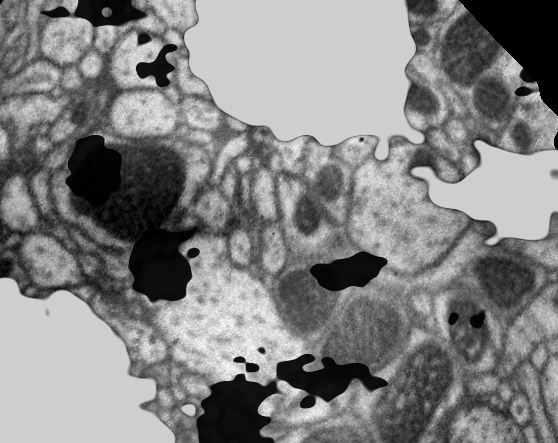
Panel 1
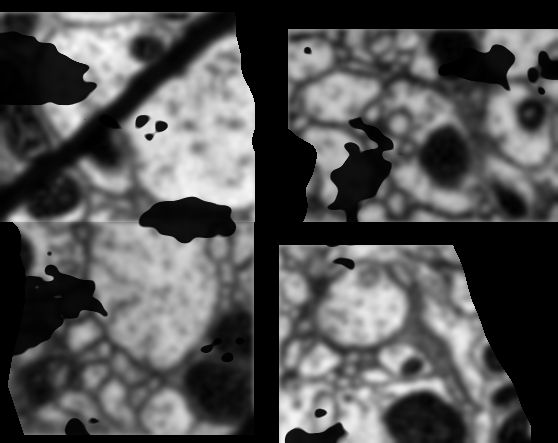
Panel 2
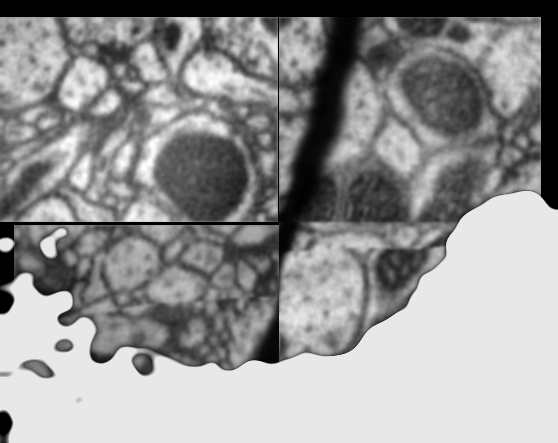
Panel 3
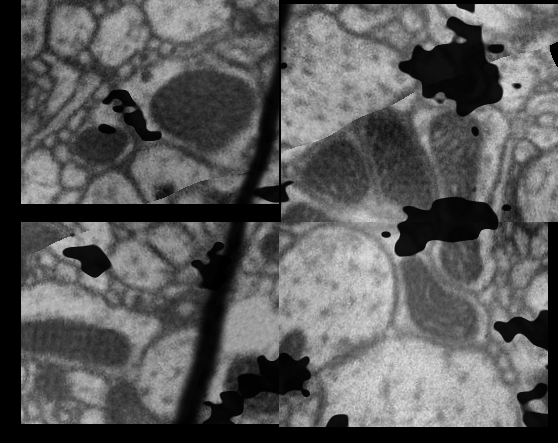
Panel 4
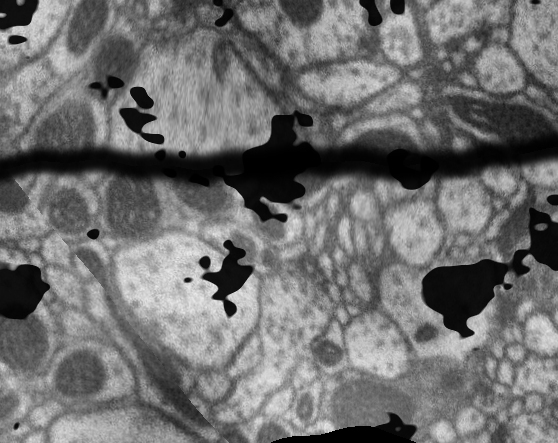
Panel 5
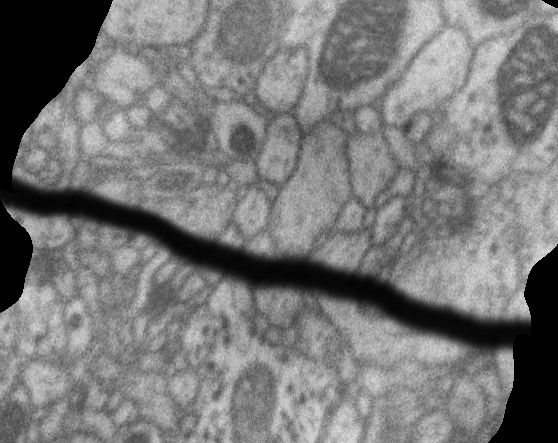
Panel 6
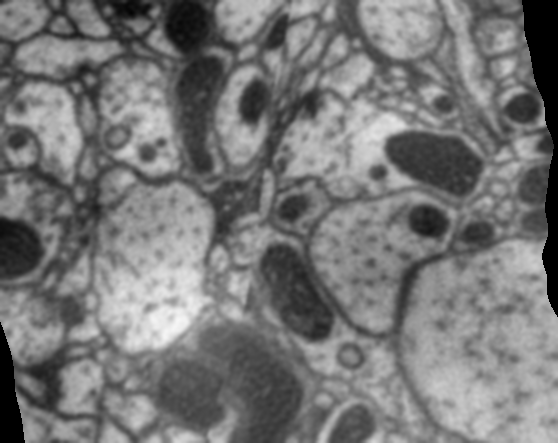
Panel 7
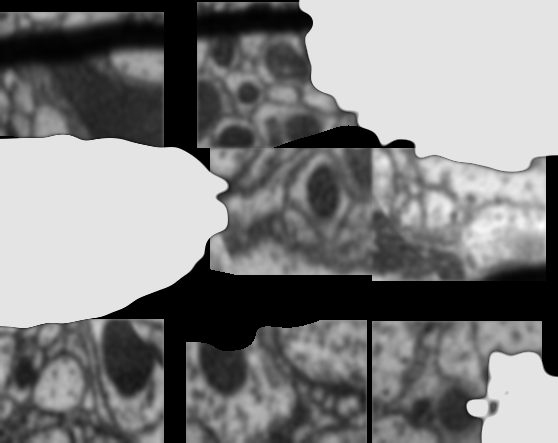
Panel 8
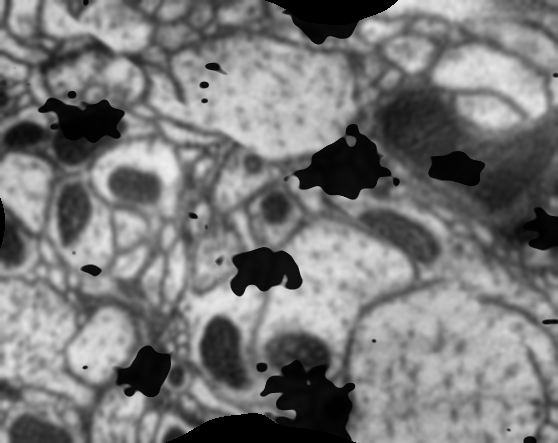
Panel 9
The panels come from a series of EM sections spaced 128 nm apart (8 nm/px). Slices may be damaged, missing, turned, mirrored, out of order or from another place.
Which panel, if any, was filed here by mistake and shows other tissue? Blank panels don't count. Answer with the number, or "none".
6

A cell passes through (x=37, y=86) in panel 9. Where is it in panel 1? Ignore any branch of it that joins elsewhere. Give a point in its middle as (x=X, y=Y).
(x=17, y=210)

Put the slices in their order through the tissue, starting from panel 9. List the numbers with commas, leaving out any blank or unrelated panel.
9, 7, 2, 4, 1, 3, 5, 8

